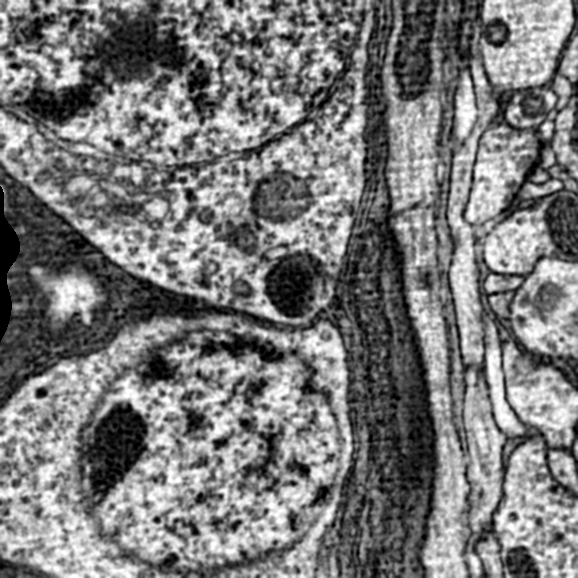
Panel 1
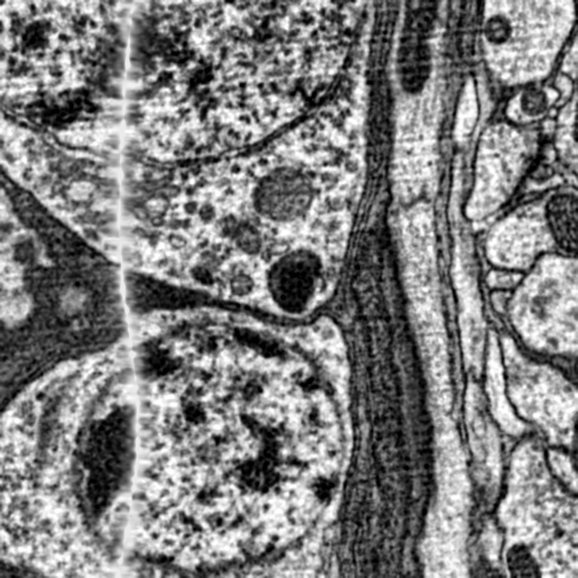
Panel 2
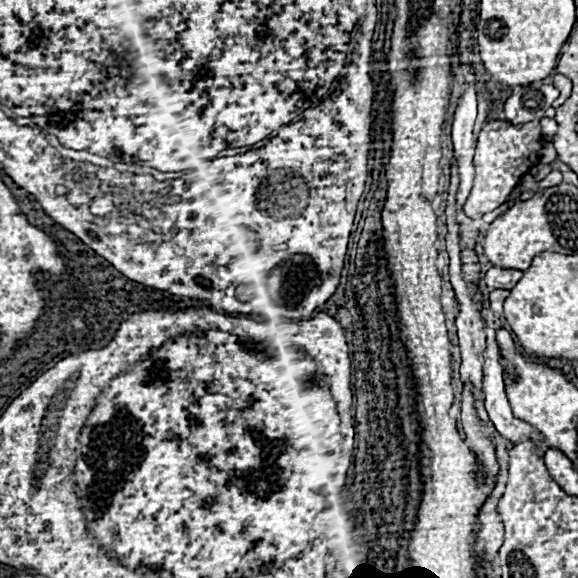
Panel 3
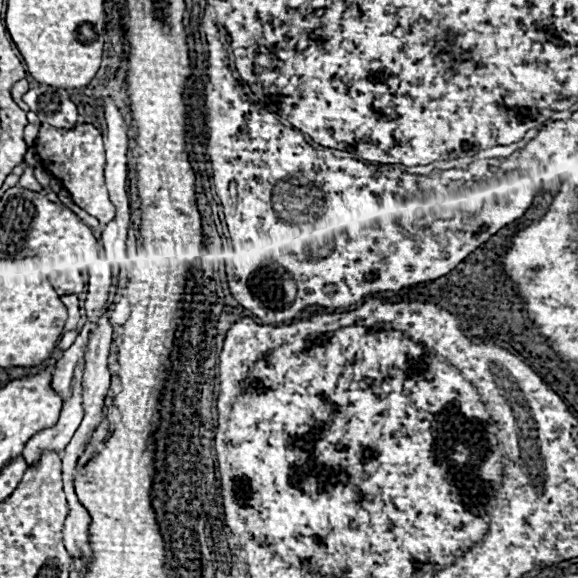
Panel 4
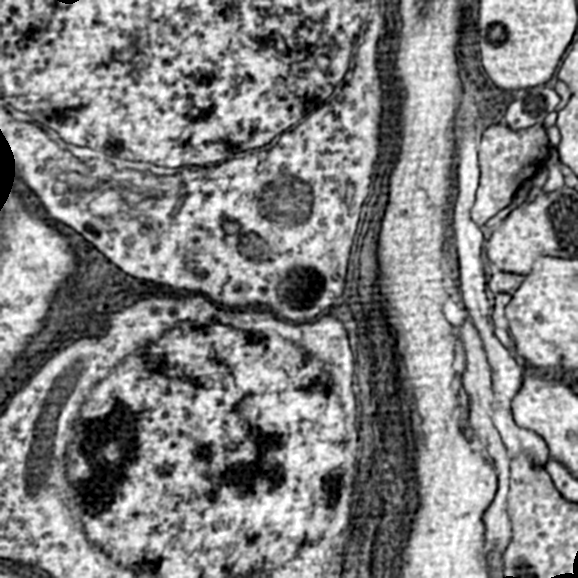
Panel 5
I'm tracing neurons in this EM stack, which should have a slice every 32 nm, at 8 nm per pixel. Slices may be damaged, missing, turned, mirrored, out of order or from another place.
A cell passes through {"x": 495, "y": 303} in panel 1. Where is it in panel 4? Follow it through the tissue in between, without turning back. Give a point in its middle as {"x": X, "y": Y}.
{"x": 70, "y": 302}

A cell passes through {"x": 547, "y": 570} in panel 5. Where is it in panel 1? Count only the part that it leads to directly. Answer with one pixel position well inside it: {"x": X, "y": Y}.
{"x": 551, "y": 554}

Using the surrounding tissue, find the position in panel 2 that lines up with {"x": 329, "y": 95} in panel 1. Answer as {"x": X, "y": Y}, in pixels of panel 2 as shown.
{"x": 329, "y": 91}

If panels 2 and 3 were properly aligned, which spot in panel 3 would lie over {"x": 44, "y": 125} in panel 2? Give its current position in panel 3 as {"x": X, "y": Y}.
{"x": 46, "y": 126}

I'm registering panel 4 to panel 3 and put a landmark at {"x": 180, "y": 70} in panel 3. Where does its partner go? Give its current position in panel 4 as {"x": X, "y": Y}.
{"x": 401, "y": 74}

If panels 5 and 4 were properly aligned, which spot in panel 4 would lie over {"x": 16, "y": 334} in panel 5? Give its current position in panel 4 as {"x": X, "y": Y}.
{"x": 555, "y": 335}

